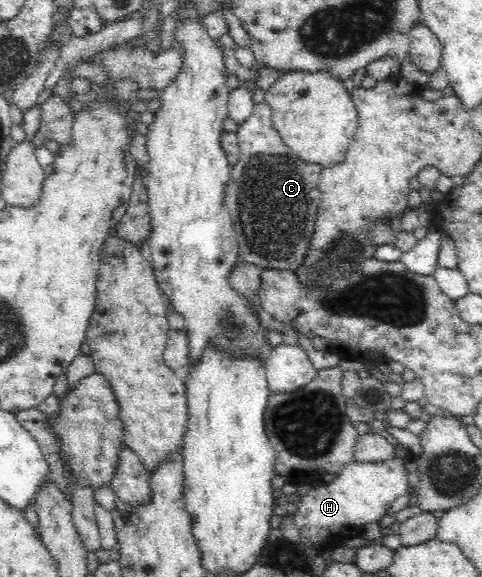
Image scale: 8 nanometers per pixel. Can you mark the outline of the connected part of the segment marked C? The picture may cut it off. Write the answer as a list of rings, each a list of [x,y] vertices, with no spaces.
[[[266,102],[257,103],[253,113],[237,131],[239,159],[231,166],[230,181],[225,192],[225,206],[231,216],[235,236],[239,244],[239,261],[246,264],[296,271],[305,261],[310,249],[310,237],[314,233],[317,211],[320,205],[320,177],[323,167],[303,162],[284,144],[282,137],[274,128],[272,109]]]

